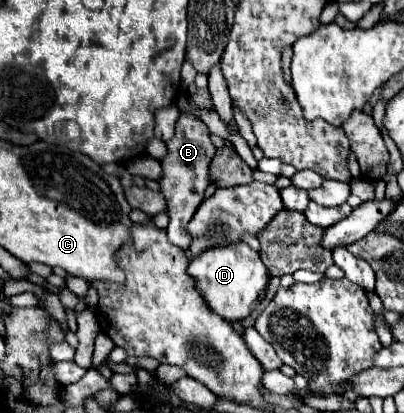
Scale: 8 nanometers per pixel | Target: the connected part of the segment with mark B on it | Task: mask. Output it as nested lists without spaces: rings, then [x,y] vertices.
[[[180,113],[180,119],[176,123],[176,135],[166,143],[166,147],[168,147],[168,155],[162,159],[164,175],[160,179],[162,193],[168,201],[168,215],[170,215],[170,225],[166,233],[172,245],[180,247],[182,251],[188,251],[192,243],[192,235],[188,233],[188,223],[204,199],[204,189],[208,187],[208,165],[216,149],[210,143],[208,127],[190,113]]]

